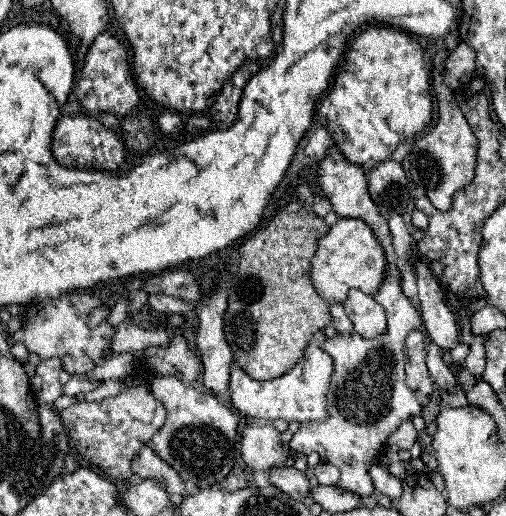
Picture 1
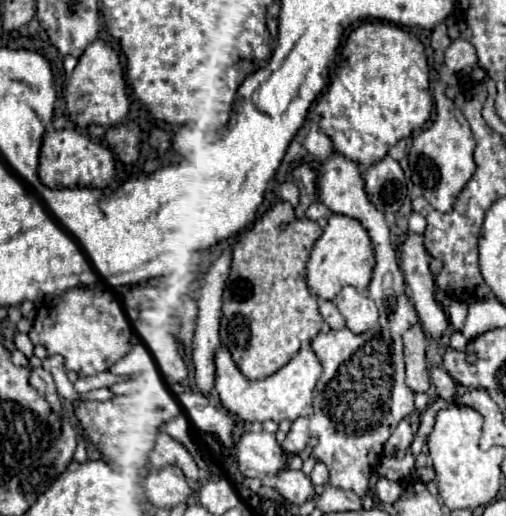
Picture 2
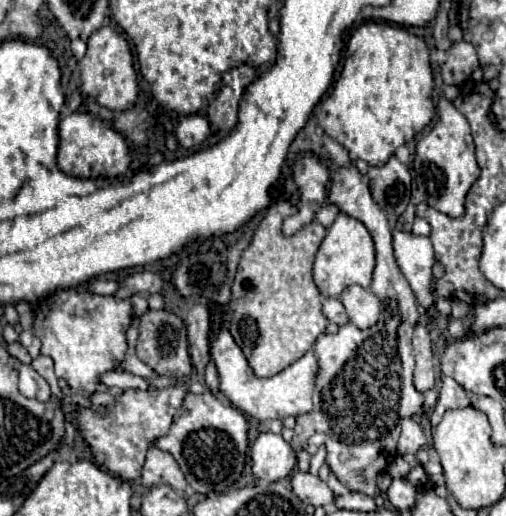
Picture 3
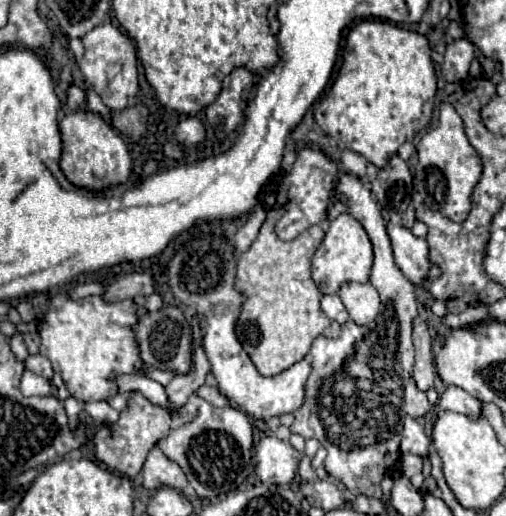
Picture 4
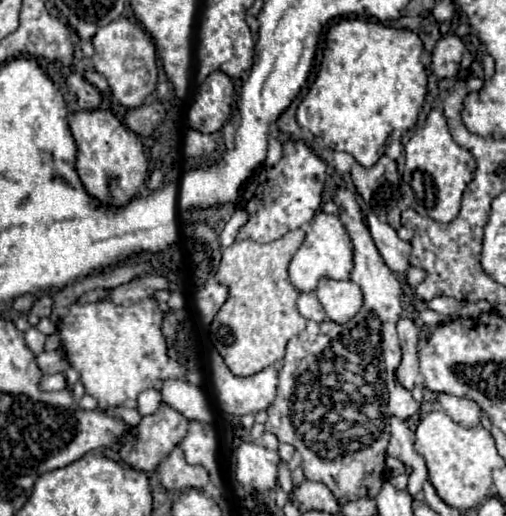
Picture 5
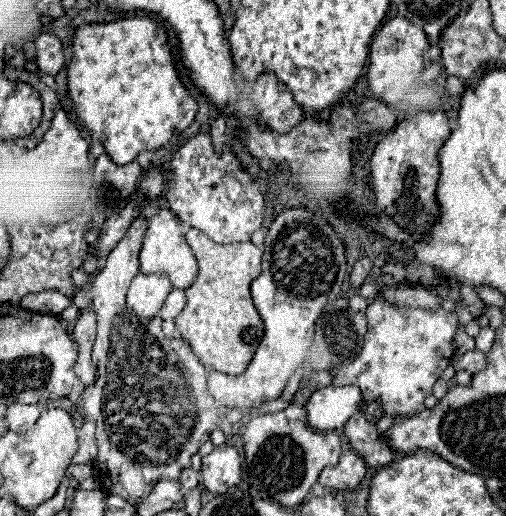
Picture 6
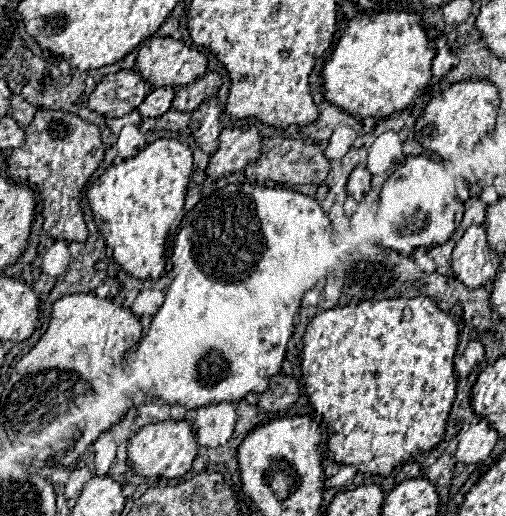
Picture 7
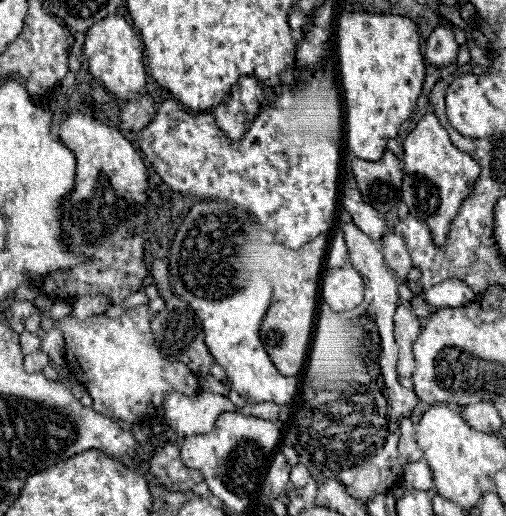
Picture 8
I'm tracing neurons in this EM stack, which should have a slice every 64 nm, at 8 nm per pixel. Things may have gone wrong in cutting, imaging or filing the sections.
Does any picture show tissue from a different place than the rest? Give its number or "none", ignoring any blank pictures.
7

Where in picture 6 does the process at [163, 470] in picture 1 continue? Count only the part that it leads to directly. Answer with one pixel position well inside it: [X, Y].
[350, 470]

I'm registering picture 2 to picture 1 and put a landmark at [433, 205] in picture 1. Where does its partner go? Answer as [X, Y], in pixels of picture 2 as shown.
[430, 203]

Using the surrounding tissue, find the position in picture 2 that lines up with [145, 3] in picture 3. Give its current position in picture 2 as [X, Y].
[139, 12]

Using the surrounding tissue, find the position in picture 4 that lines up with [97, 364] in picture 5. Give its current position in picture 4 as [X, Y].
[79, 365]

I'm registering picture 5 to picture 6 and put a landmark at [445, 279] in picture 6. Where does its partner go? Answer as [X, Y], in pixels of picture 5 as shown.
[77, 278]

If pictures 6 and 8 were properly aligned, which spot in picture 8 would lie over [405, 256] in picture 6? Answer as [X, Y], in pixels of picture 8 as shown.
[110, 258]

